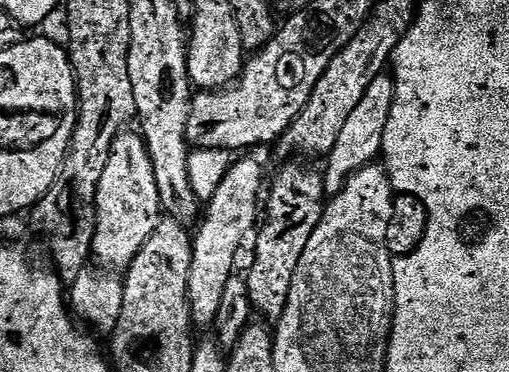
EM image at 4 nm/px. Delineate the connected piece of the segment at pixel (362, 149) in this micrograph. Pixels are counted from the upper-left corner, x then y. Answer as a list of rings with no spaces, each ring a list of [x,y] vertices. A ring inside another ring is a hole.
[[[382,74],[379,78],[375,78],[375,82],[371,82],[371,86],[367,86],[367,94],[363,94],[359,106],[355,106],[355,111],[347,118],[347,123],[344,124],[339,138],[335,141],[335,146],[327,157],[329,165],[323,168],[326,197],[338,196],[352,176],[366,168],[368,164],[374,163],[381,156],[383,134],[387,130],[387,122],[391,118],[391,106],[394,98],[392,75]]]

